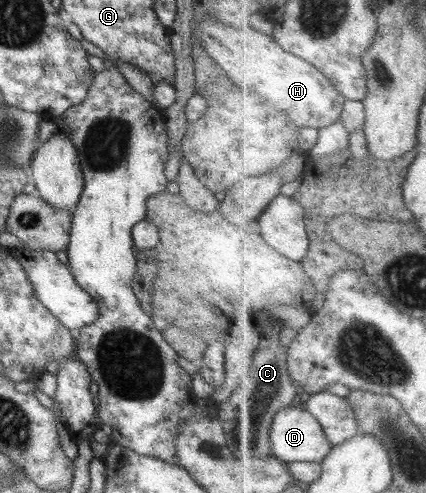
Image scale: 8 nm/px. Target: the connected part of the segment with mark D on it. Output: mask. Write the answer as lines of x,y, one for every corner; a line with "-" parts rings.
292,405
280,410
275,416
271,436
273,442
273,456
280,458
288,464
294,462
320,462
332,454
334,446
328,438
327,430
320,419
308,409

